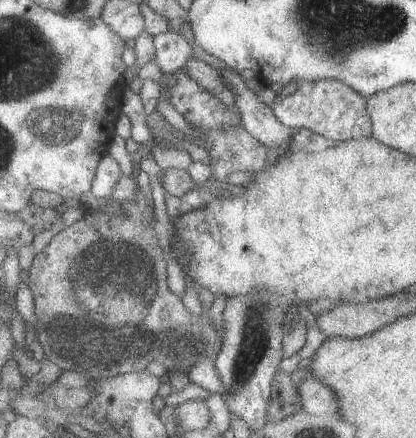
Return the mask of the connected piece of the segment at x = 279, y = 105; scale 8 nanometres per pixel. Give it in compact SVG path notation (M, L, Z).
M296 79L293 84L295 84L295 92L286 97L276 96L271 104L273 112L285 126L294 130L308 128L336 141L372 136L368 98L353 90L348 84L333 79L322 81Z

